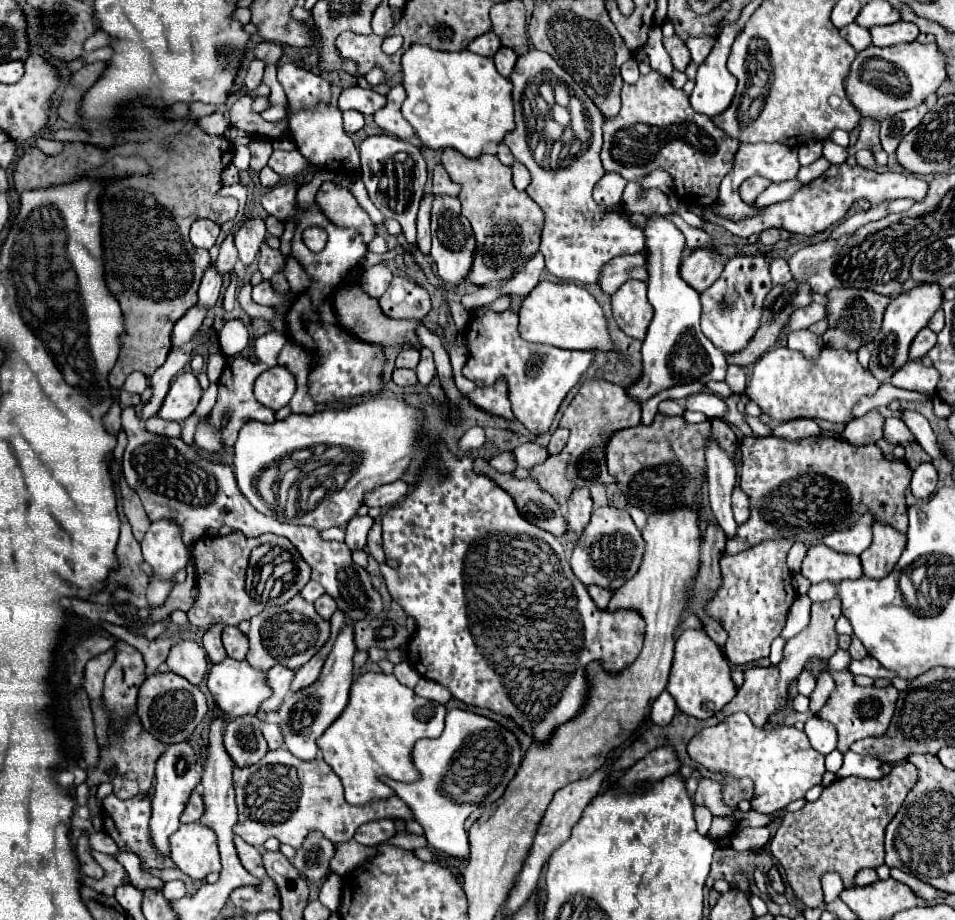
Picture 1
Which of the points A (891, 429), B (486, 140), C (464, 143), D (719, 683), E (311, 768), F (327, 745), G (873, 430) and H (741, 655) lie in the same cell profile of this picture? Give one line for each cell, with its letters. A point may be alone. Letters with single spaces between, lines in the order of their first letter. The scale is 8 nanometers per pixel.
A
B C
D
E
F
G
H

